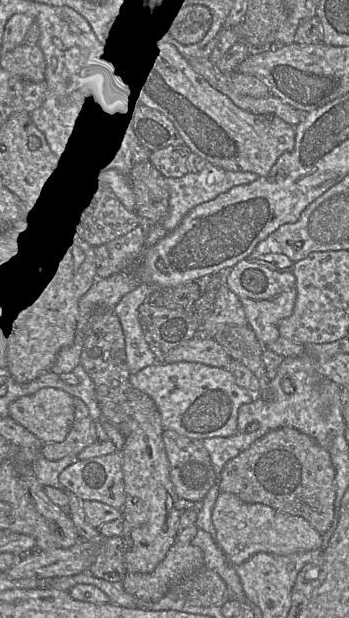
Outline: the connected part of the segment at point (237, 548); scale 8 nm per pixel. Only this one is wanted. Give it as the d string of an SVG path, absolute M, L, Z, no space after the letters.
M221 492L212 511L216 543L227 560L238 566L257 552L290 555L321 547L322 534L303 517L273 509L261 503L246 503L236 495Z

